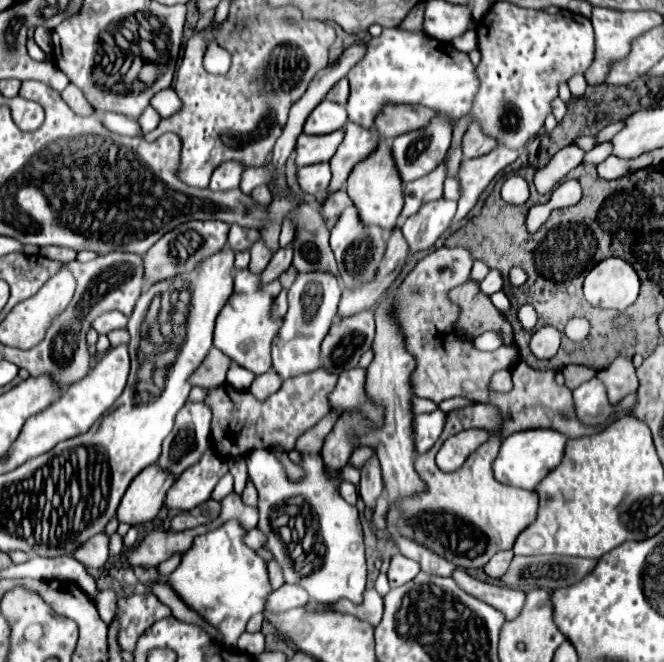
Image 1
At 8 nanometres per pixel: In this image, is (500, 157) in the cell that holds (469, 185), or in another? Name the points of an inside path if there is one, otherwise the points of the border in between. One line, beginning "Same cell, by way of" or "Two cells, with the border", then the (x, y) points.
Same cell, by way of (496, 166)

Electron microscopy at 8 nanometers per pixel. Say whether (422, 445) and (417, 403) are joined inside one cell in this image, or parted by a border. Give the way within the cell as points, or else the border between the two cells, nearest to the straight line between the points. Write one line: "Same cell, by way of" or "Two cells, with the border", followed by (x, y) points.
Two cells, with the border (415, 415), (432, 413), (432, 411), (436, 411), (436, 409), (439, 408)

